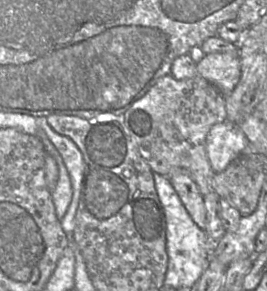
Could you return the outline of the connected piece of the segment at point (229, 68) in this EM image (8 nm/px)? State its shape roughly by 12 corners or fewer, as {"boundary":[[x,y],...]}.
{"boundary":[[204,54],[198,76],[228,95],[240,78],[239,57]]}

